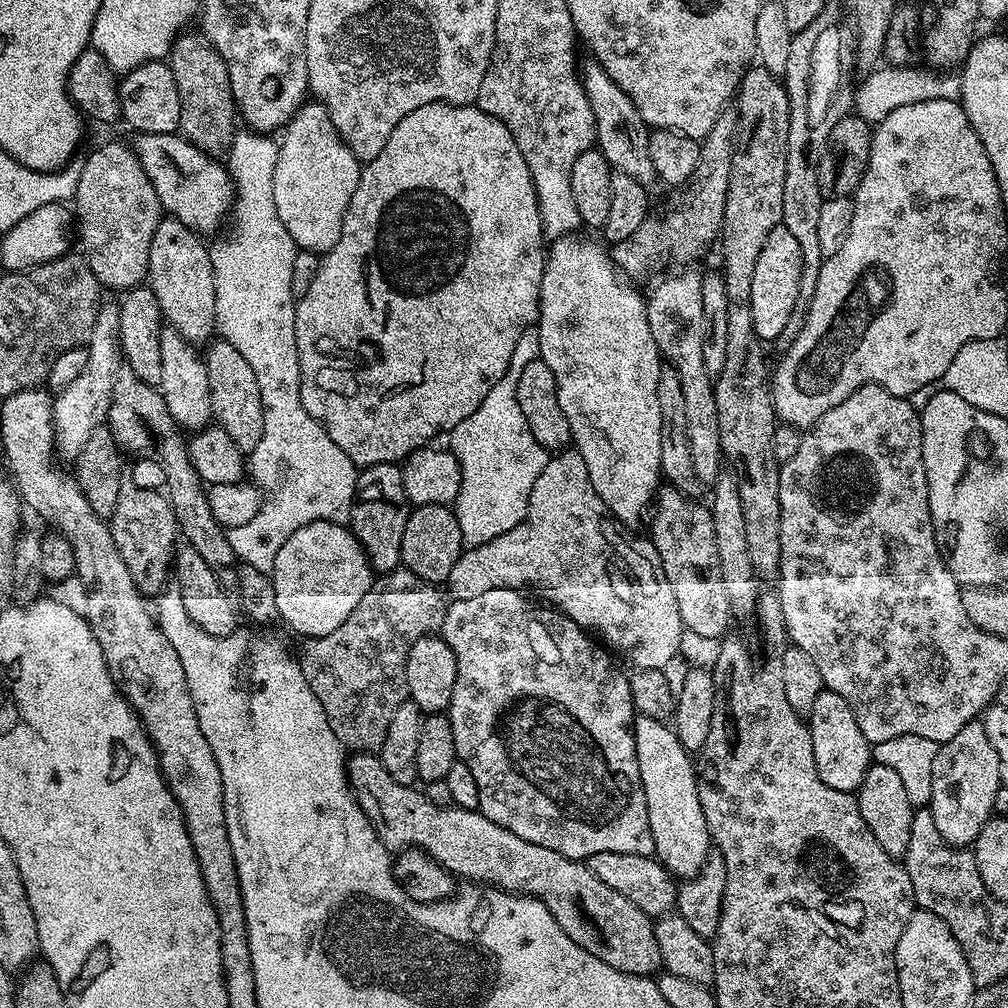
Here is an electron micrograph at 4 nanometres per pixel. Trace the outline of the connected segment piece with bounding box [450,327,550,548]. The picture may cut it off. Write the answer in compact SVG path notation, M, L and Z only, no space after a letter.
M535 327L527 328L522 338L518 338L518 346L514 346L514 358L510 358L506 374L494 382L490 394L482 398L482 406L451 430L450 450L460 467L460 489L454 511L465 548L482 546L522 523L530 502L530 490L534 490L538 474L546 470L549 449L534 438L530 422L526 422L526 414L522 414L522 406L518 406L518 378L522 378L522 369L539 355L540 333Z

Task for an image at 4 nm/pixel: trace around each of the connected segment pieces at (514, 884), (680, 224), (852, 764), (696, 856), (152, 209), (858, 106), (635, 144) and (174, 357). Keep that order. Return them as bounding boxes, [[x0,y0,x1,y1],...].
[[346,752,662,978],[610,110,740,278],[806,690,874,793],[632,715,714,878],[74,140,162,289],[854,66,960,126],[582,62,657,185],[158,326,213,430]]

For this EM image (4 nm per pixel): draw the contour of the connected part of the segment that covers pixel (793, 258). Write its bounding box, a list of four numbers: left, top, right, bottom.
[750,223,802,342]

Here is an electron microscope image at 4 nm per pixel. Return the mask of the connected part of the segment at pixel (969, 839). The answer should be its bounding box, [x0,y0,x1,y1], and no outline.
[930,719,1001,846]

